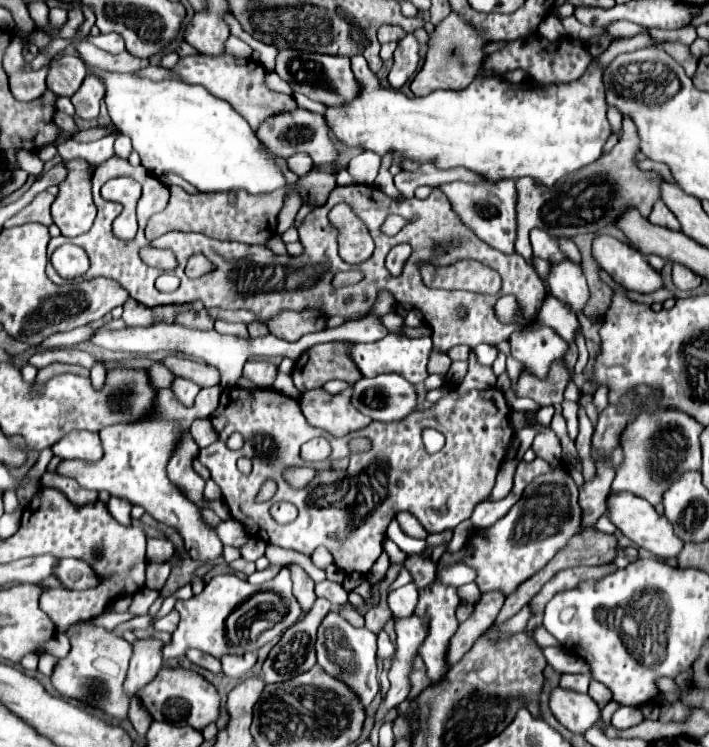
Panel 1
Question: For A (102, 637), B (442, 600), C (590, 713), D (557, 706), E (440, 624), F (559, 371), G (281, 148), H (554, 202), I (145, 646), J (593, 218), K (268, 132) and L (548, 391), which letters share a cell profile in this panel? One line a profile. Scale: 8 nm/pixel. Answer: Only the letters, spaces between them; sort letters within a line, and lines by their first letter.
A
B E
C D
F L
G K
H J
I

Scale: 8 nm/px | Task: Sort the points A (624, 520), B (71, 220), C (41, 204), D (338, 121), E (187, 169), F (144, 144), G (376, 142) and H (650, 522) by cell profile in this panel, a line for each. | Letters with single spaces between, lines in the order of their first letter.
A H
B
C
D G
E F

